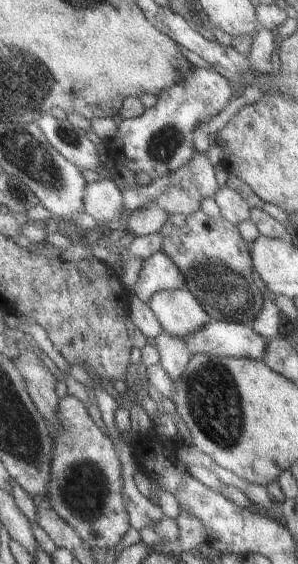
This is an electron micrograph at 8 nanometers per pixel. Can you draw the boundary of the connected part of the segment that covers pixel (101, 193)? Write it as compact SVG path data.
M100 178L95 183L86 183L82 191L82 209L96 222L112 221L124 214L122 197L110 179Z

